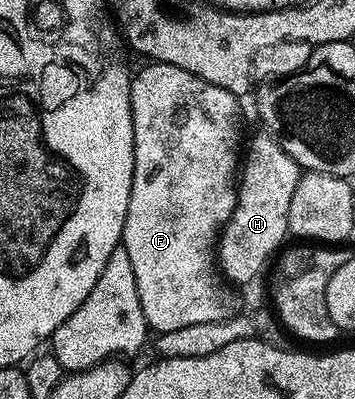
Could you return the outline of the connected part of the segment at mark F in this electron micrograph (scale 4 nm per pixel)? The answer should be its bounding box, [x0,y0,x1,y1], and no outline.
[122,62,242,333]

